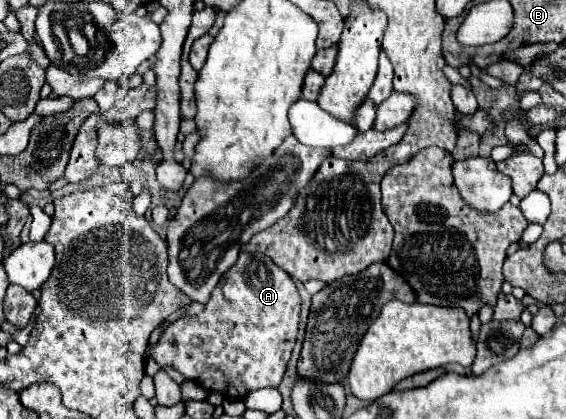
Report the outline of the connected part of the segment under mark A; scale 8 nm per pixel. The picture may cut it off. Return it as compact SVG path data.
M239 253L233 269L229 269L215 287L205 311L197 317L179 317L171 323L151 353L161 367L177 369L187 381L193 381L207 391L217 391L227 399L245 399L247 393L255 389L279 387L297 341L299 319L301 295L289 273L273 265L265 255Z

